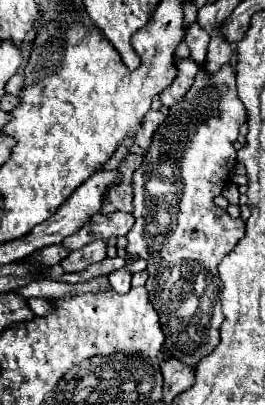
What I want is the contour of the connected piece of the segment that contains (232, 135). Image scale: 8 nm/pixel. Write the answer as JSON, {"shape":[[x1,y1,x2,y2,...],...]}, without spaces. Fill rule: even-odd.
{"shape":[[224,65,218,73,208,77,206,73,198,73,190,93,186,93,182,103,176,103,166,115,166,121,154,133,152,149,146,151,142,165,134,171,132,187,134,187,134,227,128,231,126,253,128,259,144,259,148,261,148,297,156,313,162,317,162,329,166,335,164,357,184,361,188,367,196,367,220,339,220,325,224,321,220,309,220,277,218,263,228,255,236,243,244,237,244,221,232,219,228,211,214,205,214,197,220,195,228,177,236,165,236,149,234,141,238,139,238,129,246,121,246,109,234,95,234,71]]}

